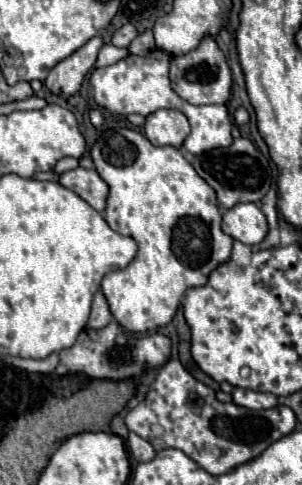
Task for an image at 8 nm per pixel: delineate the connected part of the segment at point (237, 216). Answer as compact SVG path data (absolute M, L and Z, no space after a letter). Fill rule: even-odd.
M245 202L245 204L235 204L233 208L229 208L223 214L221 228L231 238L235 238L243 244L255 246L267 234L267 220L255 204Z

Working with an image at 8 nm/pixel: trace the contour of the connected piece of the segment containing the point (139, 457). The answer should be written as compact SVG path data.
M135 432L129 434L127 446L129 446L129 452L131 452L131 456L135 458L135 462L149 462L149 460L153 460L153 456L155 456L153 446L151 446L145 438L137 436Z

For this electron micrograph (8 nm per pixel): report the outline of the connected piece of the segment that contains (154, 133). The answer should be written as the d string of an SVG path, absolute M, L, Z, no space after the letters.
M157 110L147 116L143 132L153 146L181 148L189 136L189 122L179 110Z

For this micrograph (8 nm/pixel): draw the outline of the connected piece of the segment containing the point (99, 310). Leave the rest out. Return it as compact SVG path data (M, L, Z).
M97 292L95 298L93 298L93 306L91 306L91 316L89 316L87 328L99 330L99 328L105 328L105 324L109 324L111 320L113 320L113 316L109 312L107 300L105 300L105 296L101 292Z

